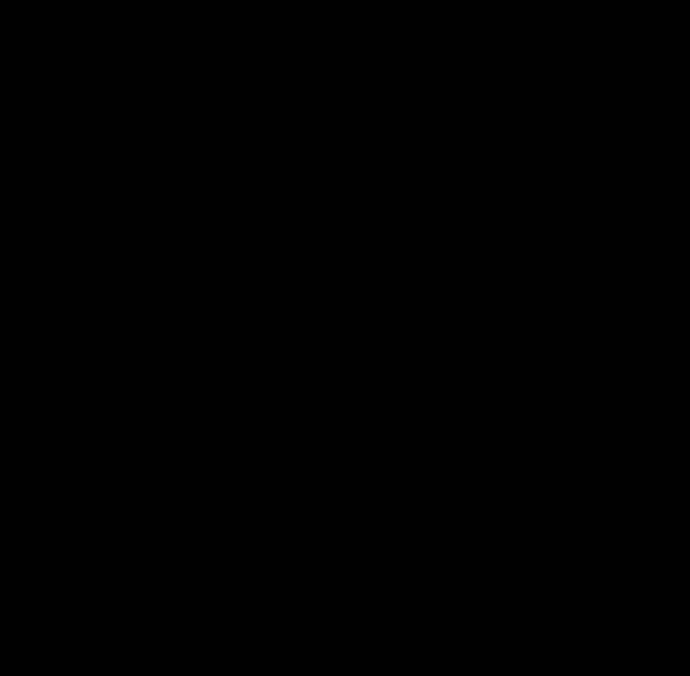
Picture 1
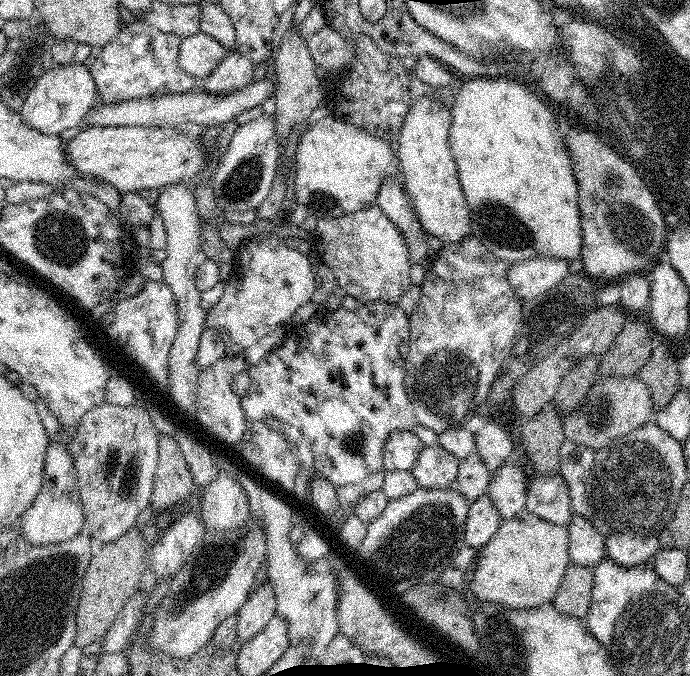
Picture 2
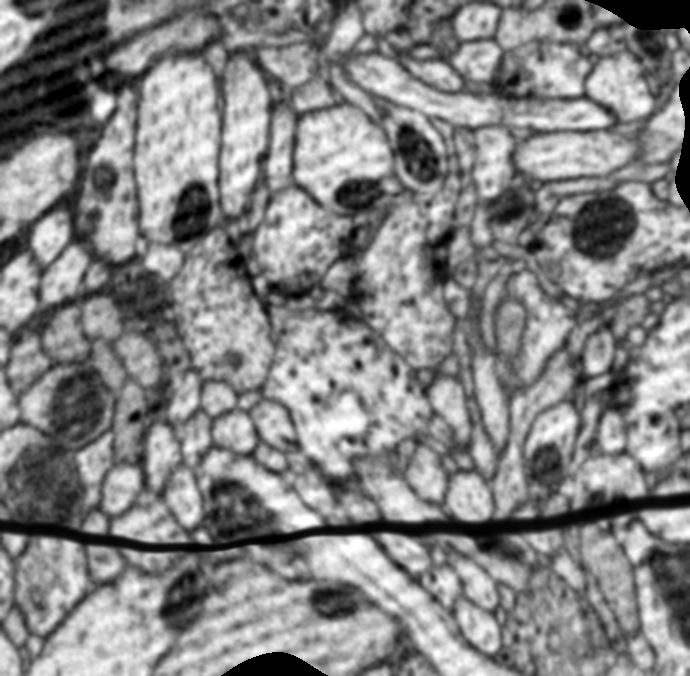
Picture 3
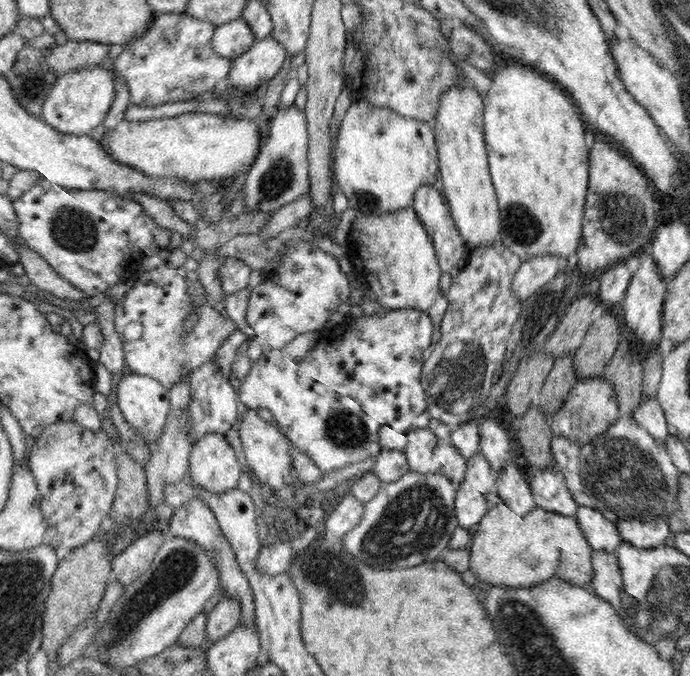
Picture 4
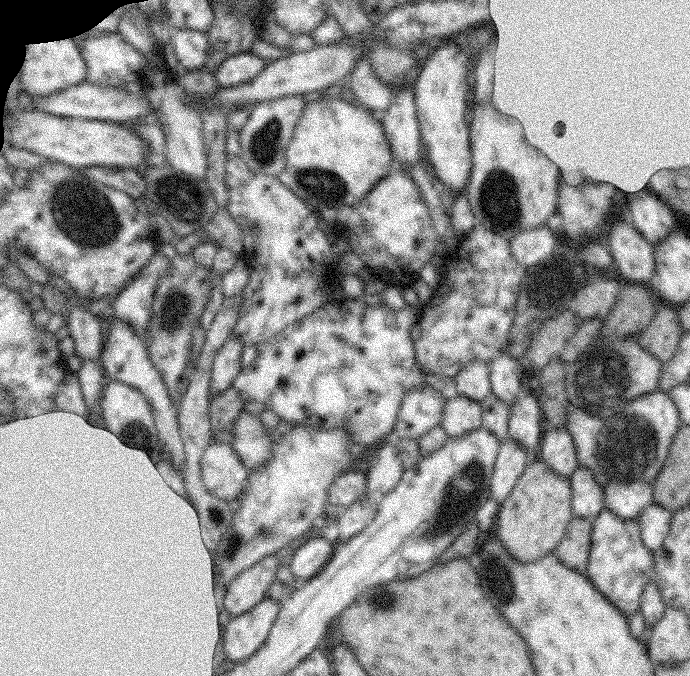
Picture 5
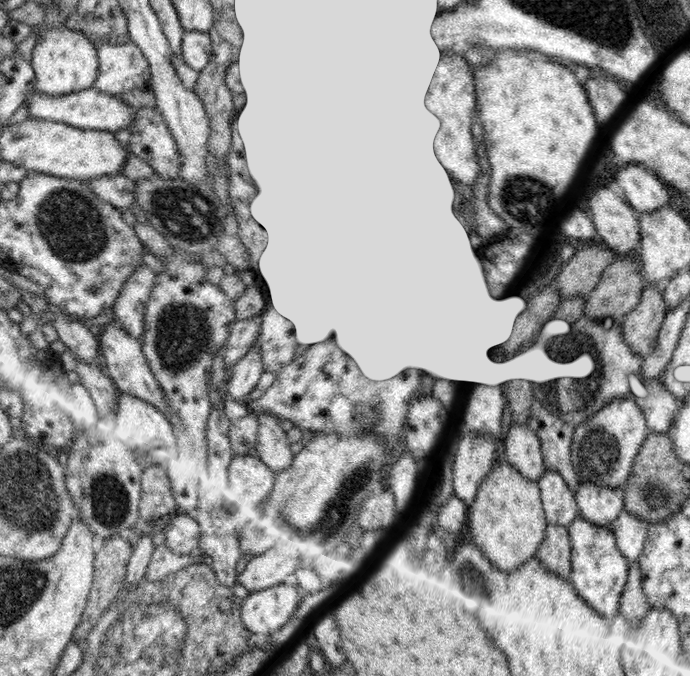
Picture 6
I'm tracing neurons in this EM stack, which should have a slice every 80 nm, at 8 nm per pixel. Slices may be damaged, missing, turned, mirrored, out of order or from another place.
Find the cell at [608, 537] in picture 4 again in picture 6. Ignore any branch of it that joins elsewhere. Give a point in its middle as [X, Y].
[558, 502]

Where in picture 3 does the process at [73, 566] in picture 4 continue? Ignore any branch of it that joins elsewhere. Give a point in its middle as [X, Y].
[602, 554]

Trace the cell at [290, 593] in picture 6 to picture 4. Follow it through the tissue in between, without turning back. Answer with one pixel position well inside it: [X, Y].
[229, 660]

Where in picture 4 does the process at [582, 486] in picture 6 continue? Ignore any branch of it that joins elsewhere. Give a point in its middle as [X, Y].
[637, 534]

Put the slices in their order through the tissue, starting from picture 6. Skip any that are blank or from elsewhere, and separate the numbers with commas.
6, 5, 3, 2, 4

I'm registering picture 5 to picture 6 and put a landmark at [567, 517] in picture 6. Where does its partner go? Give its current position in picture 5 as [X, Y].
[592, 508]

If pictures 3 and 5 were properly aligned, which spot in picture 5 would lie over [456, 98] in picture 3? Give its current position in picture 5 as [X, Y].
[219, 90]

